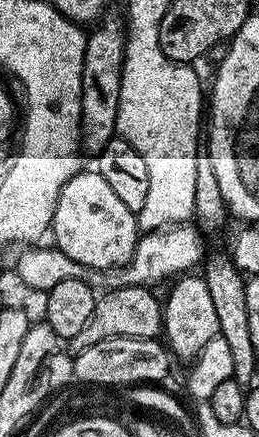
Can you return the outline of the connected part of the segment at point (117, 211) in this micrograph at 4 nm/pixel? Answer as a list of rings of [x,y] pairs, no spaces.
[[[76,172],[75,176],[69,178],[65,183],[65,187],[57,199],[50,232],[55,233],[54,244],[60,251],[87,269],[92,271],[117,269],[133,255],[135,242],[139,240],[141,230],[137,224],[136,214],[131,213],[129,207],[125,207],[125,203],[121,203],[121,199],[117,199],[117,194],[110,189],[109,183],[105,183],[105,179],[101,179],[99,172],[90,172]]]

